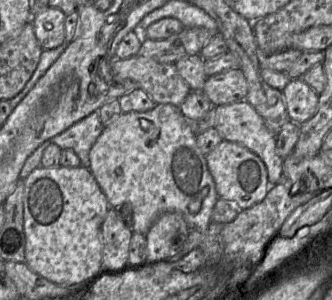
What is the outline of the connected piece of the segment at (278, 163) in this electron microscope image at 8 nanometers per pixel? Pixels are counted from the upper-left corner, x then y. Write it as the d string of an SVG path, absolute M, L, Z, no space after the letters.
M246 101L214 106L216 110L216 126L223 140L240 144L255 153L265 164L269 185L277 184L283 177L283 160L276 152L276 137L264 124L263 119Z

